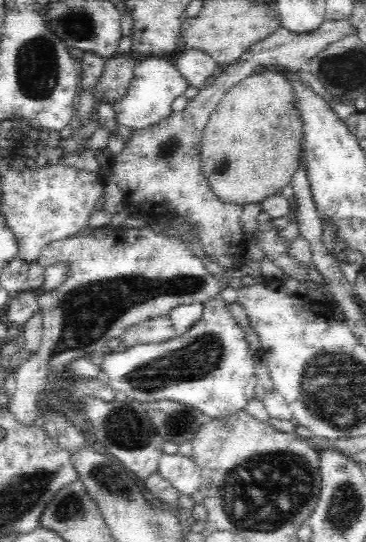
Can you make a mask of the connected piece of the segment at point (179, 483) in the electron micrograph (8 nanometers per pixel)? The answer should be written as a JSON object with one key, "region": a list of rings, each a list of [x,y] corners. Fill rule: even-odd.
{"region":[[[164,453],[158,473],[185,497],[192,497],[201,488],[202,476],[199,467],[185,455]]]}

